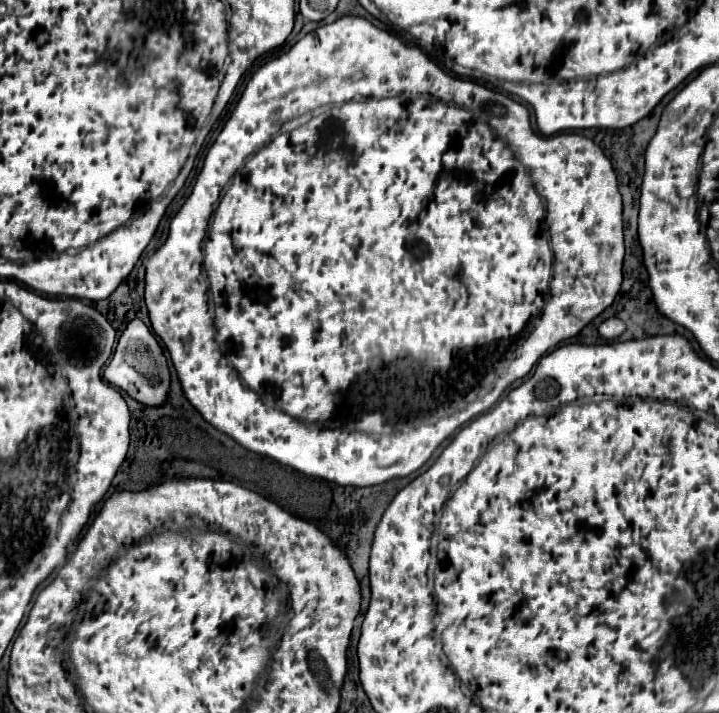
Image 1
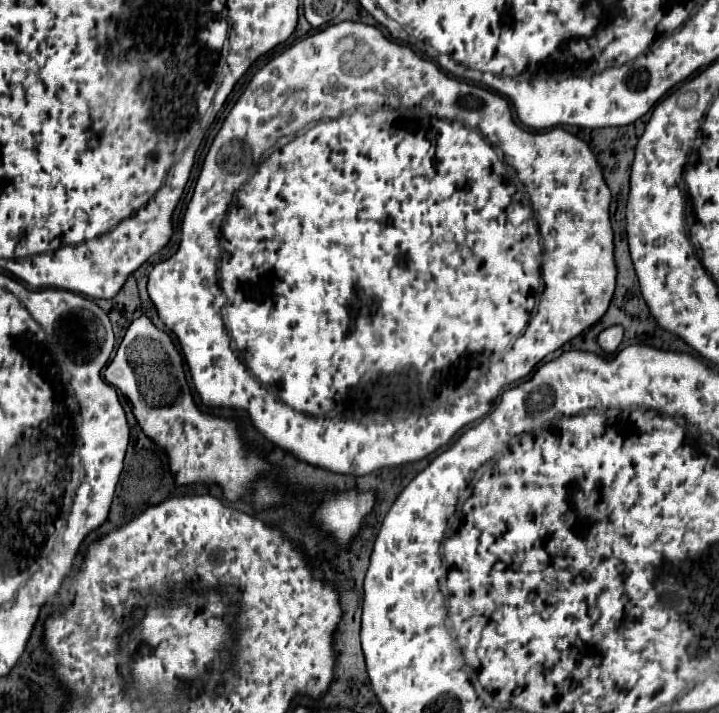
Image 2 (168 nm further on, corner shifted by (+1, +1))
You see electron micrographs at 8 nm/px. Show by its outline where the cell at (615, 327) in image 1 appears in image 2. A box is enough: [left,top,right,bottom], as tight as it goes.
[598,325,624,355]

